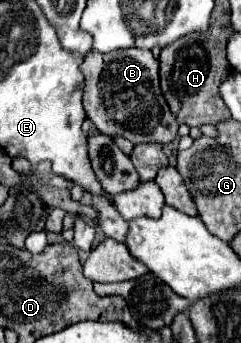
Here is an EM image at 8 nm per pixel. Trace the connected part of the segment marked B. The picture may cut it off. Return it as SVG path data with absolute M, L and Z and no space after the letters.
M128 48L128 50L110 52L106 56L100 56L100 52L90 52L90 54L86 54L80 70L86 76L86 84L84 84L84 110L86 110L88 118L92 120L92 124L102 134L106 134L106 136L122 136L122 138L128 138L134 144L158 142L162 146L172 142L178 136L180 122L170 112L170 108L168 108L168 104L166 104L166 100L162 96L160 76L158 76L160 64L152 56L150 50Z

